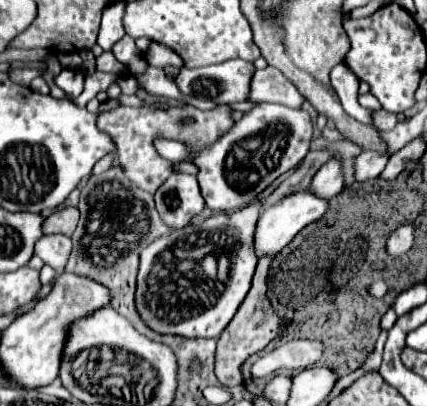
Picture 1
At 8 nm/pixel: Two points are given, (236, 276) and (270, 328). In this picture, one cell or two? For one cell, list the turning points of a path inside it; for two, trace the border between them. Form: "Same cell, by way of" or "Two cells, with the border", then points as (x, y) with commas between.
Two cells, with the border (217, 338), (228, 326), (228, 323), (231, 323), (240, 305), (244, 302), (248, 291), (250, 291), (259, 258)

